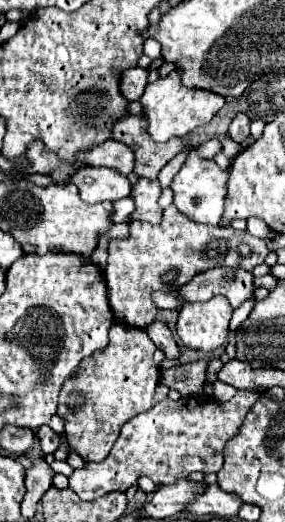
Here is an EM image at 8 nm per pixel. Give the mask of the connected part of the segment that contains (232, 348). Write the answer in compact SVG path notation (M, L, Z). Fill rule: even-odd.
M247 300L247 302L243 302L235 312L233 312L233 318L231 318L229 324L229 344L227 344L227 354L229 354L229 358L231 360L236 358L236 333L237 326L249 316L249 312L251 312L251 308L253 308L253 300Z

